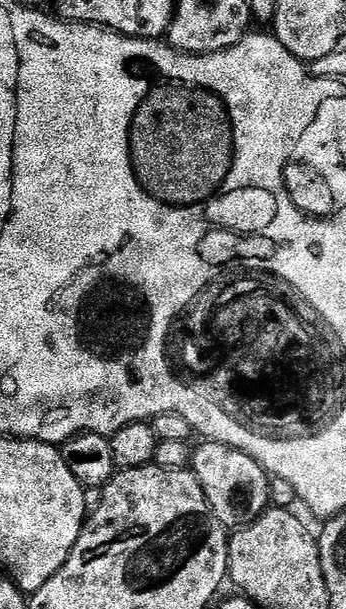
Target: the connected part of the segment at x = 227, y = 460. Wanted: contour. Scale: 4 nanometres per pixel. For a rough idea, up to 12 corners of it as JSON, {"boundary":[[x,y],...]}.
{"boundary":[[203,441],[189,469],[228,529],[268,510],[271,479],[249,453]]}

